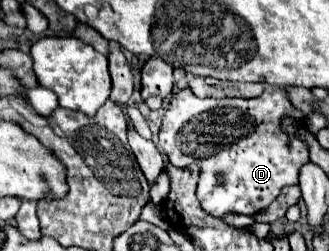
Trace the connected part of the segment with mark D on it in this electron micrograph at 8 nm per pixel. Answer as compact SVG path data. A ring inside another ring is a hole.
M265 86L263 94L251 100L199 98L183 88L167 104L157 144L173 166L201 166L197 200L209 216L223 218L229 212L255 216L279 196L283 186L297 184L301 166L309 162L309 146L281 128L287 112L293 112L297 128L305 126L307 116L291 104L287 90L279 86ZM215 174L223 174L225 182L215 182Z

